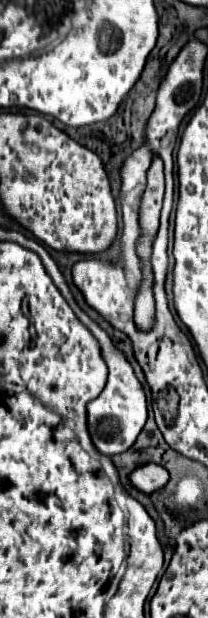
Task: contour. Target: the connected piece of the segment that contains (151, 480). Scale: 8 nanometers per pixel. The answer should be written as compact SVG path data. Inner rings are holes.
M154 463L142 465L130 475L132 485L148 495L162 489L168 483L168 479L170 479L170 475L166 473L166 469L162 465L154 465Z

